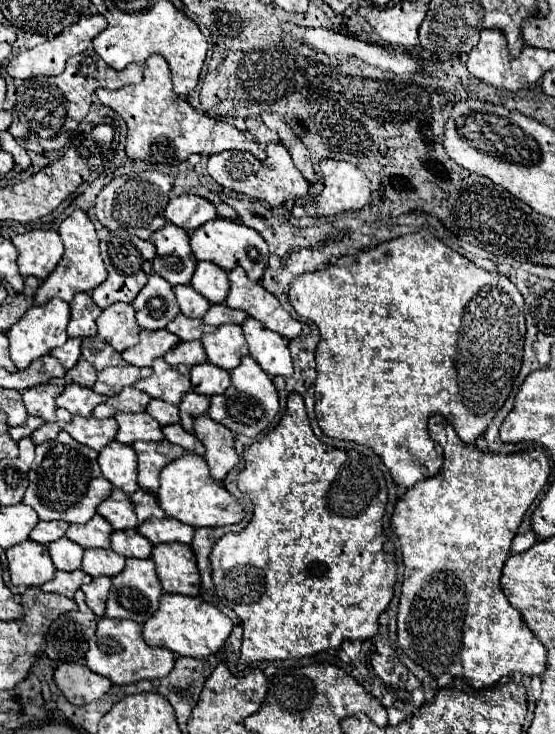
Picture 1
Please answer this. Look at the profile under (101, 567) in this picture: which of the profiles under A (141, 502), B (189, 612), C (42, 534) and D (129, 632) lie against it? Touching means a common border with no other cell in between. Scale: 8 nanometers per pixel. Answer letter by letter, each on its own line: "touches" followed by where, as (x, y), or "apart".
A: apart
B: apart
C: apart
D: apart

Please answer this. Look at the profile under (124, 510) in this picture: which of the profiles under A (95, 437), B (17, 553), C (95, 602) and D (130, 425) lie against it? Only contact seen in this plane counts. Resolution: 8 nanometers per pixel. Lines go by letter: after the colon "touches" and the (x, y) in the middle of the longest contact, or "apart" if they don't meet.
A: apart
B: apart
C: apart
D: apart

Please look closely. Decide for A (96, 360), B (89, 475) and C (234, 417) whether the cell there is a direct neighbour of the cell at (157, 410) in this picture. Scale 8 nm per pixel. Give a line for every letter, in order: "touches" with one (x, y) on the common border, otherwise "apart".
A: apart
B: apart
C: apart

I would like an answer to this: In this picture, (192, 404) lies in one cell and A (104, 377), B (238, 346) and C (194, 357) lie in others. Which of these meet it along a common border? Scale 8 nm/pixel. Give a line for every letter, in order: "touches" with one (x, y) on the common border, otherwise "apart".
A: apart
B: apart
C: apart

